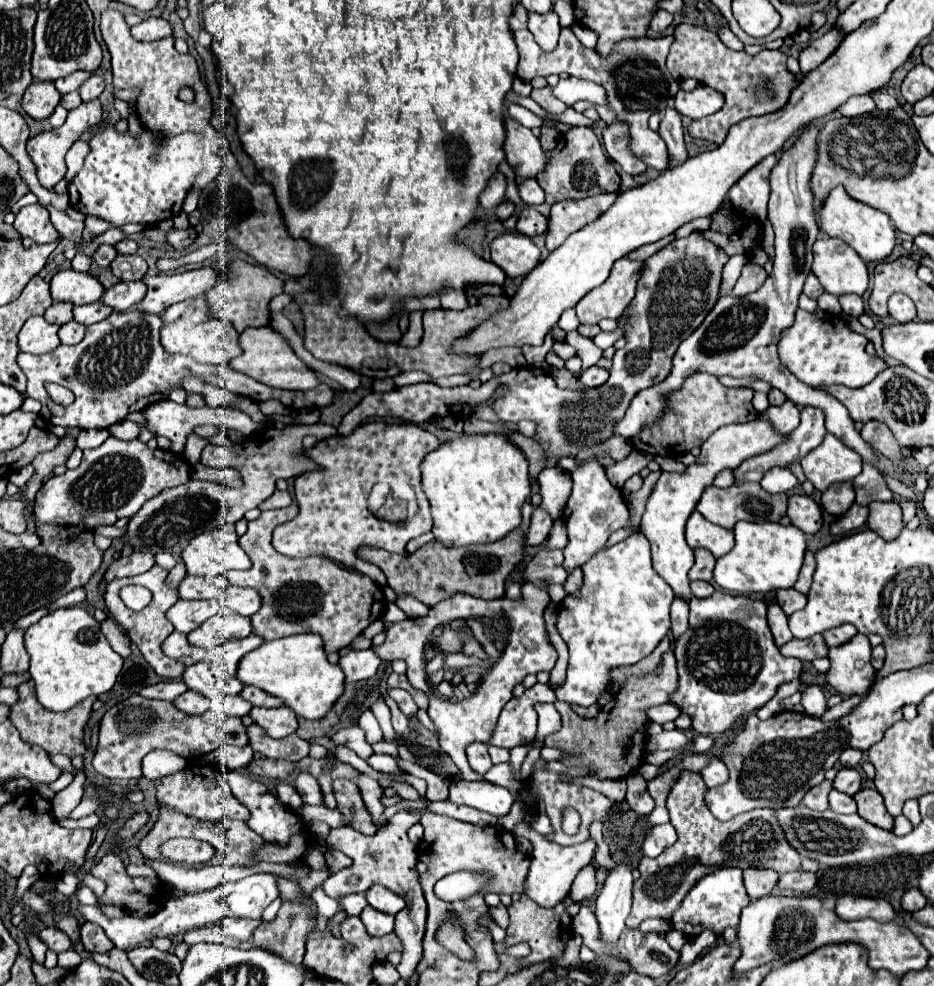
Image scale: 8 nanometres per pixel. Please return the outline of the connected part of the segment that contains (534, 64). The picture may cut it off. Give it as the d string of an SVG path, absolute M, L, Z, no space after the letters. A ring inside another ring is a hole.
M520 29L514 33L518 51L520 51L520 63L516 75L522 81L530 81L532 77L548 77L552 73L568 73L578 79L594 81L600 83L608 91L608 105L606 107L596 107L600 119L610 125L614 121L626 123L630 129L630 143L628 149L632 149L632 155L636 155L642 163L648 167L658 169L660 173L668 169L668 151L664 139L648 129L648 117L664 111L668 107L668 101L676 95L680 89L678 81L672 79L668 67L666 67L666 57L668 49L674 43L674 35L666 37L642 37L642 39L624 39L614 47L614 53L608 59L600 59L600 55L592 49L586 49L570 29L562 29L560 43L556 51L546 53L538 47L534 41L532 33L528 29Z

